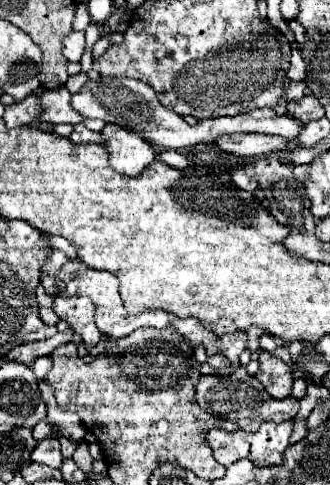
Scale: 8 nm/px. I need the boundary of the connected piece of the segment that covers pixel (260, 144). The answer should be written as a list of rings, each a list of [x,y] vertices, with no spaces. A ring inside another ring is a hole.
[[[248,133],[248,135],[224,135],[218,139],[216,145],[232,155],[238,157],[260,157],[272,151],[284,151],[290,141],[282,139],[280,135],[266,135],[266,133]]]

